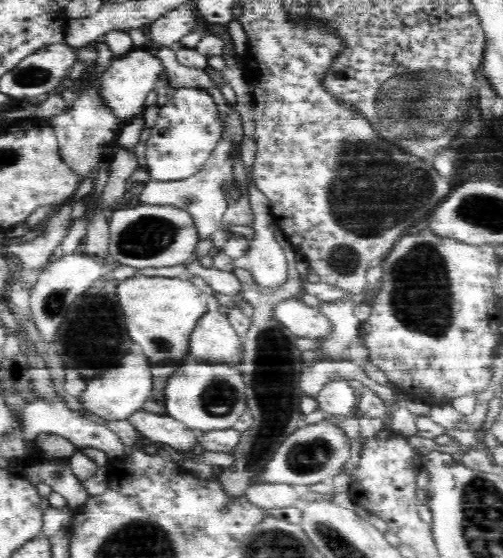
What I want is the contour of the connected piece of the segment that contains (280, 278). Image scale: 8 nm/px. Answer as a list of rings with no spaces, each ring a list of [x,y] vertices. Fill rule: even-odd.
[[[252,182],[248,183],[248,194],[249,203],[254,214],[252,227],[255,230],[255,234],[251,240],[249,249],[242,256],[233,259],[233,266],[248,270],[258,287],[264,287],[266,289],[280,288],[288,280],[288,273],[286,273],[288,265],[286,264],[284,251],[270,228],[274,222],[272,212],[270,212],[269,208],[269,200]]]

